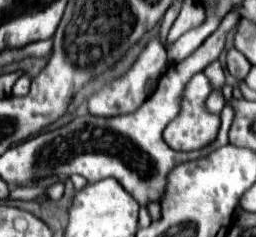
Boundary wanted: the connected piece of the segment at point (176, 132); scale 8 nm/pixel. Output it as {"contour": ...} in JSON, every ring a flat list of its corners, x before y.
{"contour":[[204,73,194,75,186,85,180,115,176,115,176,119,164,129,164,141,172,149,194,151,208,145,216,137,220,117,210,115,204,107,210,89,210,81,204,77]]}

